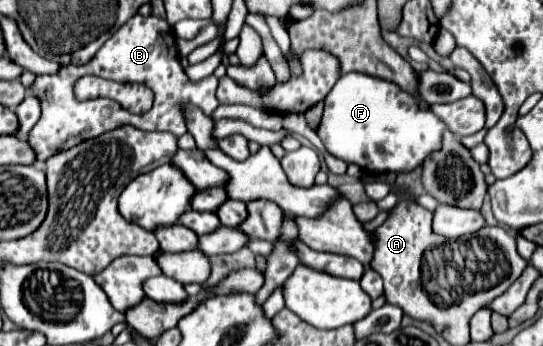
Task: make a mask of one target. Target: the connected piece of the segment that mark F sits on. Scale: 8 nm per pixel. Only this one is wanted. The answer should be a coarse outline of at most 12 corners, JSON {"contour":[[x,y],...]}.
{"contour":[[349,72],[325,98],[325,150],[365,174],[405,174],[445,124]]}

